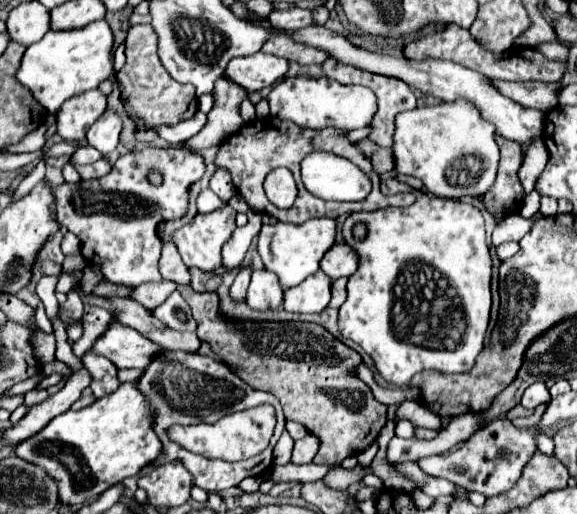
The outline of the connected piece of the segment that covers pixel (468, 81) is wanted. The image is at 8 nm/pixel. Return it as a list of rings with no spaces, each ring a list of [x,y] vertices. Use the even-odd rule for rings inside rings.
[[[308,26],[308,28],[302,28],[302,30],[290,32],[290,34],[302,44],[326,50],[330,56],[338,58],[344,64],[352,64],[352,66],[364,68],[368,72],[400,78],[406,84],[422,90],[424,94],[432,94],[432,96],[440,98],[442,102],[454,102],[458,98],[464,98],[464,100],[472,102],[480,110],[480,116],[484,116],[488,122],[492,122],[496,126],[496,132],[500,136],[508,138],[508,140],[516,140],[520,144],[526,144],[528,140],[542,134],[544,112],[534,110],[534,108],[524,108],[518,102],[512,102],[512,98],[504,98],[504,94],[500,94],[500,90],[496,90],[492,80],[488,80],[486,76],[482,76],[482,74],[478,74],[474,70],[466,70],[464,66],[460,66],[456,62],[448,62],[448,60],[422,60],[422,62],[416,62],[416,60],[408,60],[408,58],[402,58],[402,56],[372,54],[372,52],[366,52],[364,48],[356,48],[344,36],[340,36],[336,32],[330,32],[324,26]]]

